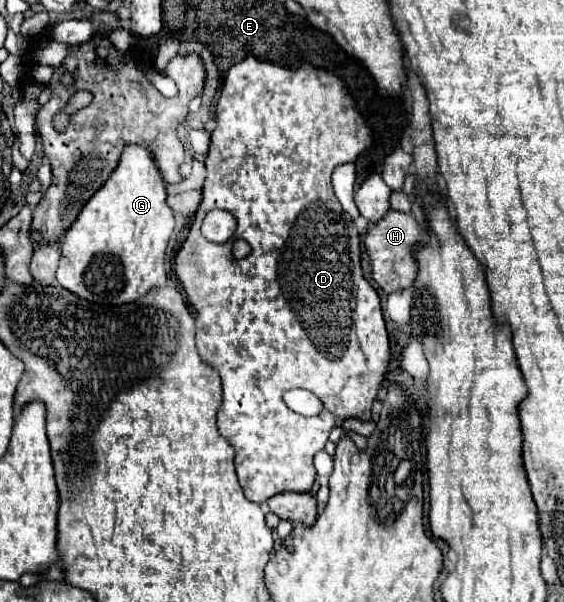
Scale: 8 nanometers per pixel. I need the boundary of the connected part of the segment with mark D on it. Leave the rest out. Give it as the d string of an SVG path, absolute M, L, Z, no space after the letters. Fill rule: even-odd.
M245 57L243 61L235 63L223 83L219 101L217 101L217 127L215 127L215 135L211 133L211 147L205 159L205 167L207 167L207 179L203 185L203 199L199 203L199 209L195 213L193 225L185 237L185 245L179 249L177 257L175 257L175 273L177 279L187 295L189 305L195 309L195 325L197 325L197 351L201 355L201 359L211 365L213 369L217 369L219 377L221 377L223 390L223 405L217 413L217 429L219 433L233 445L235 449L235 467L237 467L237 477L239 483L245 491L245 497L253 503L265 503L269 497L283 493L283 491L309 491L313 487L315 481L315 467L313 467L313 455L317 451L321 451L329 439L329 431L335 425L341 425L343 419L347 417L359 417L359 419L369 419L371 417L371 405L377 397L377 387L381 385L385 371L387 371L387 363L389 363L389 337L387 337L387 329L385 329L385 321L383 321L383 313L381 313L381 299L377 295L377 291L373 289L373 285L363 277L361 271L361 243L359 243L359 233L355 223L351 221L351 217L343 211L339 199L335 197L333 191L333 183L331 183L331 175L333 169L341 163L349 163L355 161L367 147L371 147L373 143L373 131L367 125L367 119L357 111L353 95L349 93L349 89L345 89L345 83L335 77L333 73L325 71L325 69L317 69L307 61L301 61L299 67L289 69L271 61L257 61L255 57ZM211 209L225 209L231 211L237 219L237 231L235 235L227 241L227 243L211 243L205 237L199 237L199 227L201 227L201 219L205 217L207 211ZM237 239L243 239L251 245L251 253L243 259L235 259L233 257L233 243ZM289 389L307 389L313 391L321 403L323 403L323 411L327 411L329 415L317 415L317 417L303 417L295 411L291 411L285 403L283 403L283 393Z

